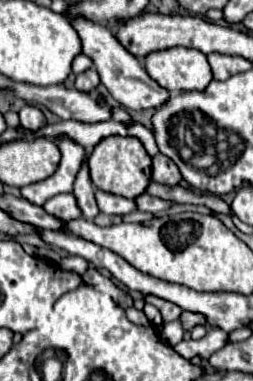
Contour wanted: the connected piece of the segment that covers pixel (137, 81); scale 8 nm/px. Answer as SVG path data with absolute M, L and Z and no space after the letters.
M85 18L71 20L71 24L81 38L83 54L87 54L93 60L93 64L95 64L99 76L101 76L101 84L109 90L109 94L119 104L123 104L125 108L131 108L131 110L143 110L143 108L161 106L169 98L169 92L163 90L155 80L149 78L149 74L145 72L141 62L129 50L125 50L121 46L121 42L113 36L113 32L107 26L89 22Z

